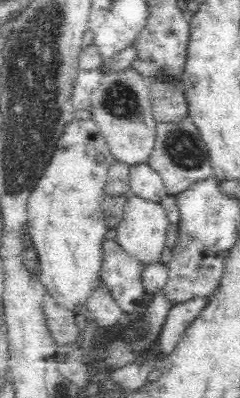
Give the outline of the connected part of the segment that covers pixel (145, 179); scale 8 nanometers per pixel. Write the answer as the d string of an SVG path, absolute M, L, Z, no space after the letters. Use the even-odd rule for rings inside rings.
M146 163L129 165L128 182L131 194L147 201L160 203L165 196L169 196L162 176Z

